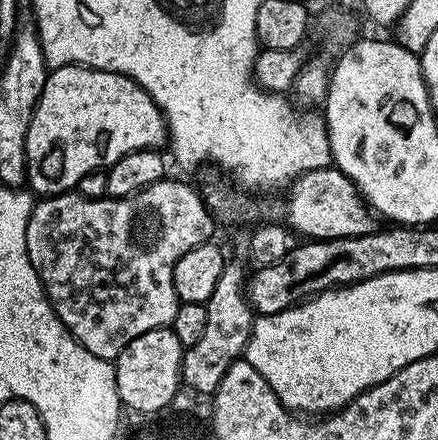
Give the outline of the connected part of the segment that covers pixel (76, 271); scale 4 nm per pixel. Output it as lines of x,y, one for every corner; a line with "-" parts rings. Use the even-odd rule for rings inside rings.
156,181
130,197
104,196
89,205
93,217
73,217
72,192
54,193
40,198
33,205
27,223
27,255
35,275
43,283
55,315
69,329
69,334
91,355
116,362
118,355
139,335
172,326
178,307
175,291
175,263
191,247
210,240
215,218
209,213
200,192
181,181

